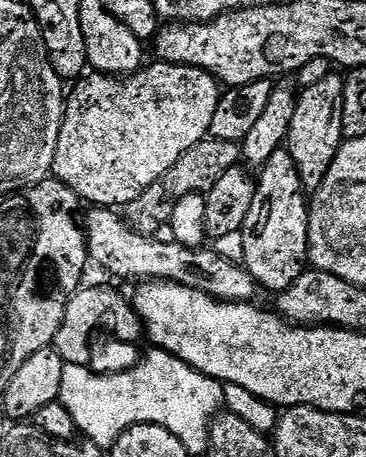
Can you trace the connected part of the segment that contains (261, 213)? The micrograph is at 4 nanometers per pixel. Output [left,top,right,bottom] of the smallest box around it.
[239,148,309,292]

